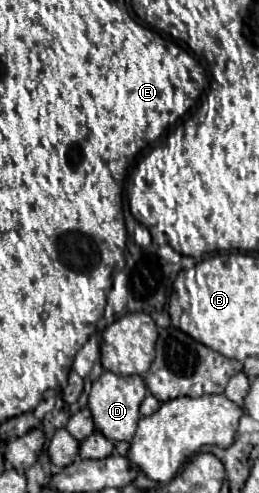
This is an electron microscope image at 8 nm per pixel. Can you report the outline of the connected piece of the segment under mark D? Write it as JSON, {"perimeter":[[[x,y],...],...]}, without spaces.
{"perimeter":[[[105,371],[91,387],[89,393],[89,409],[95,421],[95,427],[111,441],[131,441],[137,429],[137,423],[141,419],[139,413],[139,405],[145,399],[147,387],[145,381],[139,375],[131,375],[131,377],[123,377],[123,375],[115,375],[111,371]]]}

